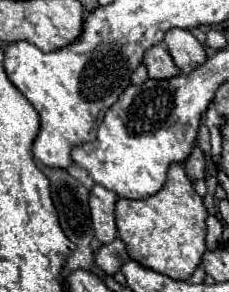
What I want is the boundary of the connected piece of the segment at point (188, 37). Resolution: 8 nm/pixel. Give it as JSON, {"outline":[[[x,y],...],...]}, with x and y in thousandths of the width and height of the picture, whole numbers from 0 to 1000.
{"outline":[[[751,96],[725,110],[716,158],[734,164],[760,219],[795,240],[795,253],[830,253],[865,219],[900,212],[891,158],[803,96]]]}

